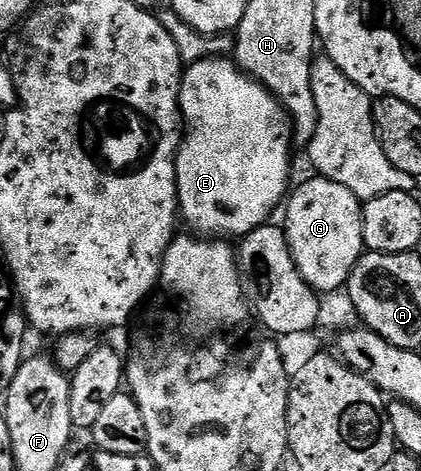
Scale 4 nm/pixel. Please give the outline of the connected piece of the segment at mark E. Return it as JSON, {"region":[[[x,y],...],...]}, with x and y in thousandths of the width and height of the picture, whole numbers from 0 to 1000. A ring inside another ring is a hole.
{"region":[[[508,123],[475,127],[437,146],[430,242],[435,287],[420,318],[420,429],[428,465],[449,482],[442,486],[487,505],[570,505],[641,473],[639,456],[670,439],[691,399],[691,255],[667,214],[591,155],[572,151],[551,125]]]}

